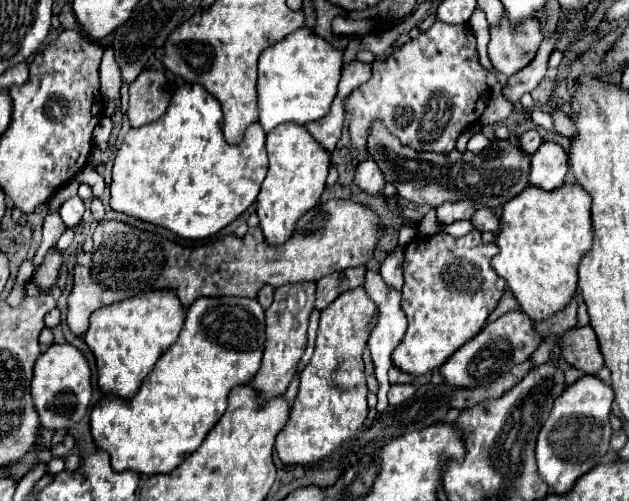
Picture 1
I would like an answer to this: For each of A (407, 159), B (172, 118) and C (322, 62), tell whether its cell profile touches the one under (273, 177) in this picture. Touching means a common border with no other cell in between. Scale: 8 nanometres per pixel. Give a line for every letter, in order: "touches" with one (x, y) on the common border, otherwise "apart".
A: apart
B: touches (267, 167)
C: touches (284, 123)

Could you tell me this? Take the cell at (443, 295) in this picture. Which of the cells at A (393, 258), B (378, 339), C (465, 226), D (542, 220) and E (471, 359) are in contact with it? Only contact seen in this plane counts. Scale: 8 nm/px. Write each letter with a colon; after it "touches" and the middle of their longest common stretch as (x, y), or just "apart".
A: touches (402, 268)
B: touches (405, 330)
C: touches (457, 236)
D: touches (493, 266)
E: touches (463, 344)

